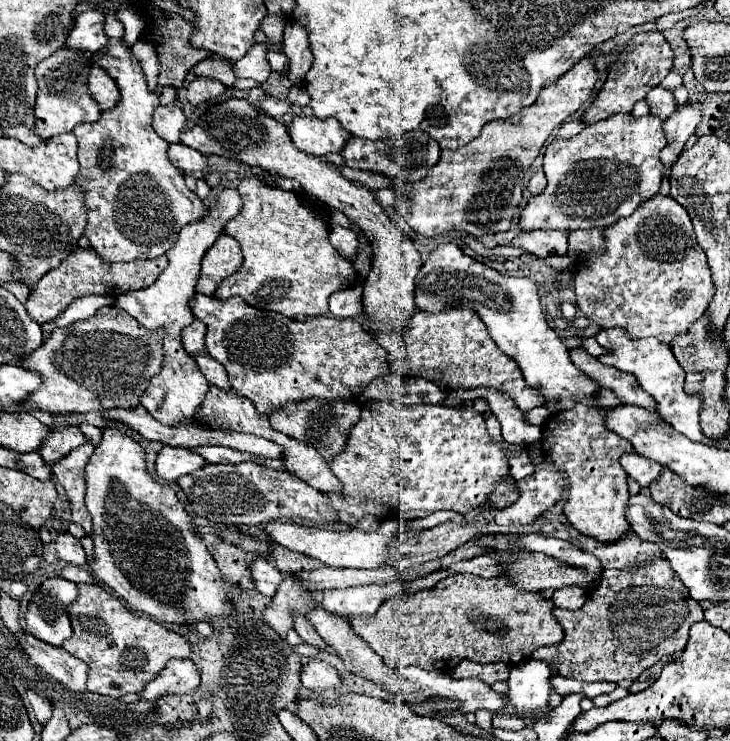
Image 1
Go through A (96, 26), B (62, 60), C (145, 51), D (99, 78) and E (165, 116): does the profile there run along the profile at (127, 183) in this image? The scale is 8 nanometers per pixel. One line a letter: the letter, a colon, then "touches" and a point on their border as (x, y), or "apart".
A: touches (103, 31)
B: touches (87, 122)
C: touches (141, 69)
D: touches (113, 81)
E: touches (154, 128)

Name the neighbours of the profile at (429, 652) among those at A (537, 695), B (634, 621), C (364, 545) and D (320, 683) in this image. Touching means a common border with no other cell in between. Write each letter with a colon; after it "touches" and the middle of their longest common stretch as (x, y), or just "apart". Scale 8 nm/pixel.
A: touches (520, 661)
B: touches (560, 626)
C: apart
D: apart

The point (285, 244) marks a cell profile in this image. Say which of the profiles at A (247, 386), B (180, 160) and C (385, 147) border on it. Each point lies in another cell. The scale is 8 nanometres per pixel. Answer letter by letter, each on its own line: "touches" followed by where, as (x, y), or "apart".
A: touches (268, 310)
B: apart
C: apart

